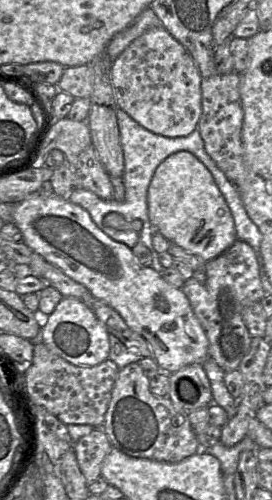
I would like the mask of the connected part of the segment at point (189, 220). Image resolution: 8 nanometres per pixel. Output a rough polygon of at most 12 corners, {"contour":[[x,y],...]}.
{"contour":[[188,151],[157,167],[154,230],[205,261],[237,240],[213,176]]}

